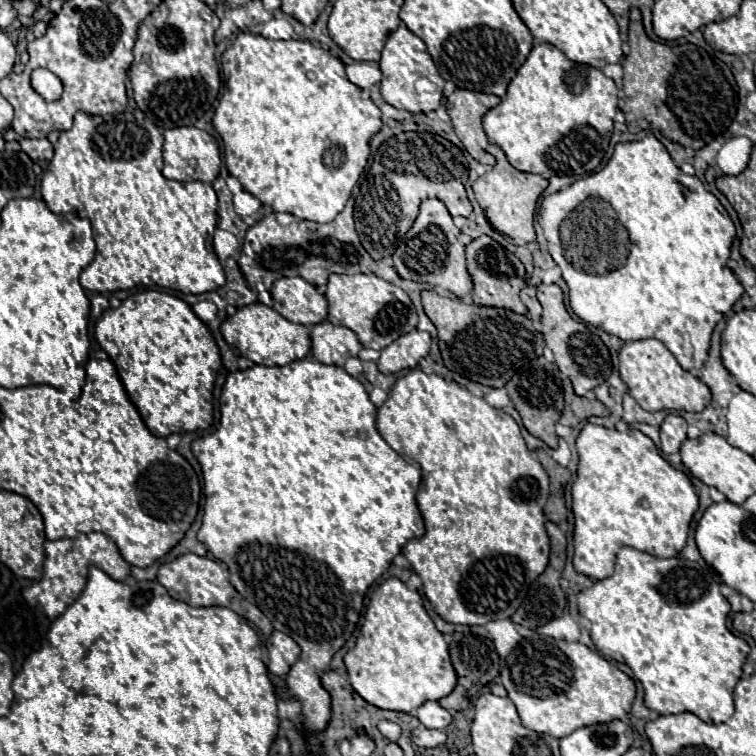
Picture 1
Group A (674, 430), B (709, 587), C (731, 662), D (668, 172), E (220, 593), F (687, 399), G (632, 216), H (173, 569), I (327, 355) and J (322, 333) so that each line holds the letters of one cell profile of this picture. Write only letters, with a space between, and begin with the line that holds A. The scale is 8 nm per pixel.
A
B C
D G
E H
F
I J

